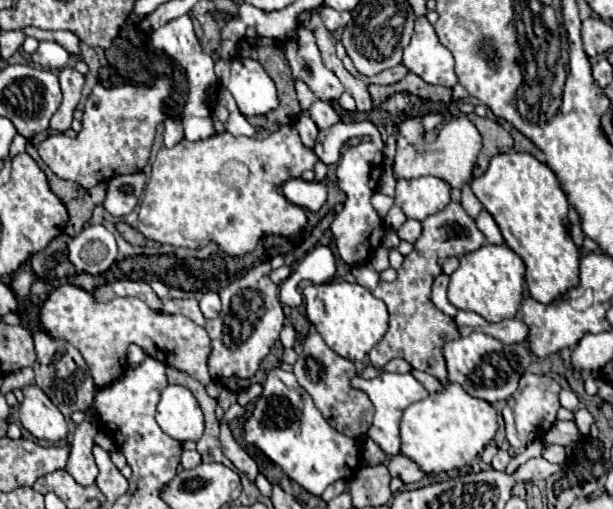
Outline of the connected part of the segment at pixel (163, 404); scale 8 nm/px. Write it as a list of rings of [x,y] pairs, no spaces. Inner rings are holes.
[[[166,386],[158,402],[158,426],[174,440],[198,440],[204,432],[204,416],[196,398],[184,386]]]

